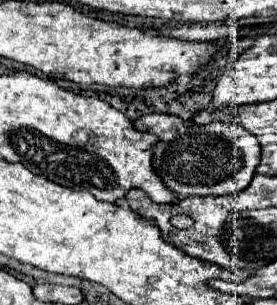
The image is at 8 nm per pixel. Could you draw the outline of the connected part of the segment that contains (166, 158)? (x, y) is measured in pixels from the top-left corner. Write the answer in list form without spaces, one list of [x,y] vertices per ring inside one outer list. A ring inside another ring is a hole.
[[[145,114],[139,116],[133,126],[137,130],[147,130],[157,134],[159,142],[153,146],[153,168],[155,174],[161,178],[161,182],[175,192],[181,198],[187,196],[225,196],[225,194],[235,194],[243,188],[249,186],[255,168],[259,164],[261,148],[257,138],[247,132],[239,124],[227,124],[227,122],[209,122],[209,124],[195,124],[191,120],[183,120],[173,114]]]

